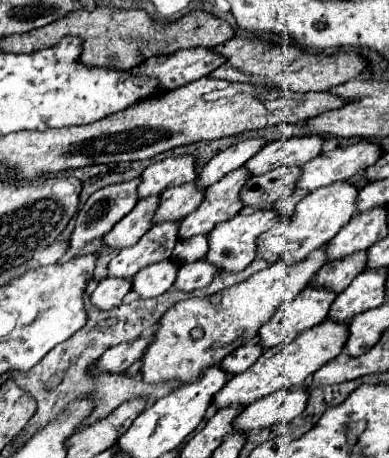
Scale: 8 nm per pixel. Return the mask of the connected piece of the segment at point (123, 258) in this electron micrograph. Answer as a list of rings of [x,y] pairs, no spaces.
[[[166,221],[152,225],[152,229],[146,231],[136,245],[118,251],[118,255],[108,265],[108,275],[134,277],[142,267],[170,259],[174,245],[178,241],[178,227],[180,221]]]

